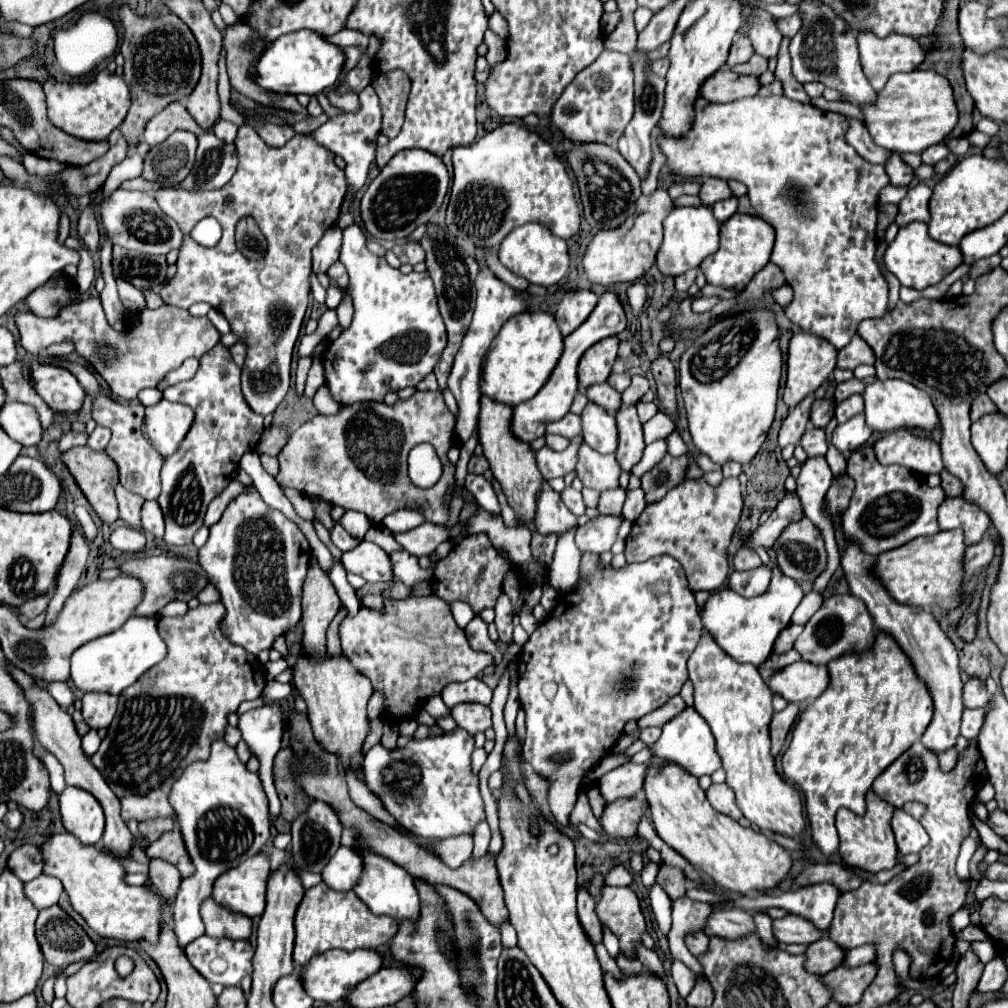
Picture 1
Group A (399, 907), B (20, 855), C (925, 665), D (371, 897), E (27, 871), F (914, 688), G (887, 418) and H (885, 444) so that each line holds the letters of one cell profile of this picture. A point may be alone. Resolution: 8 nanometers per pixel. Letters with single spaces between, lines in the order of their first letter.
A D
B E
C
F
G
H

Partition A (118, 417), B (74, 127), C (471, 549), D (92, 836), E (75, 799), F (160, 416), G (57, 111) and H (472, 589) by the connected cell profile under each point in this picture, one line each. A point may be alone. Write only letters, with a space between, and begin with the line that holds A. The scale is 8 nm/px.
A
B G
C H
D E
F

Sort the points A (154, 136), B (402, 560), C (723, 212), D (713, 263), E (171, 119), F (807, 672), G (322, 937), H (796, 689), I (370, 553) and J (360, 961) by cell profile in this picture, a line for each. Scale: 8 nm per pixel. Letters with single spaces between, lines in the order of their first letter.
A E
B
C
D
F H
G
I
J

